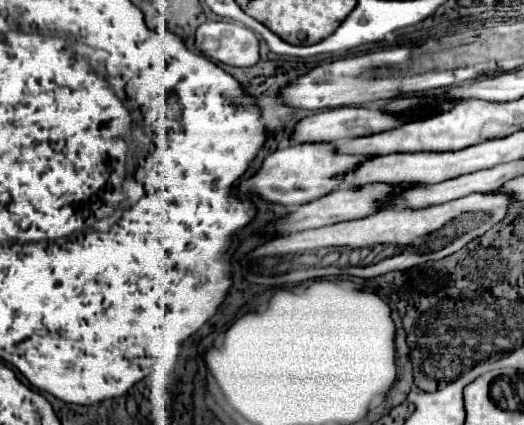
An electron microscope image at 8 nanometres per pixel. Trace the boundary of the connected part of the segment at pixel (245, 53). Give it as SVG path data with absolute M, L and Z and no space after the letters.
M206 21L198 27L194 45L202 55L224 65L252 67L260 59L258 37L238 23Z

